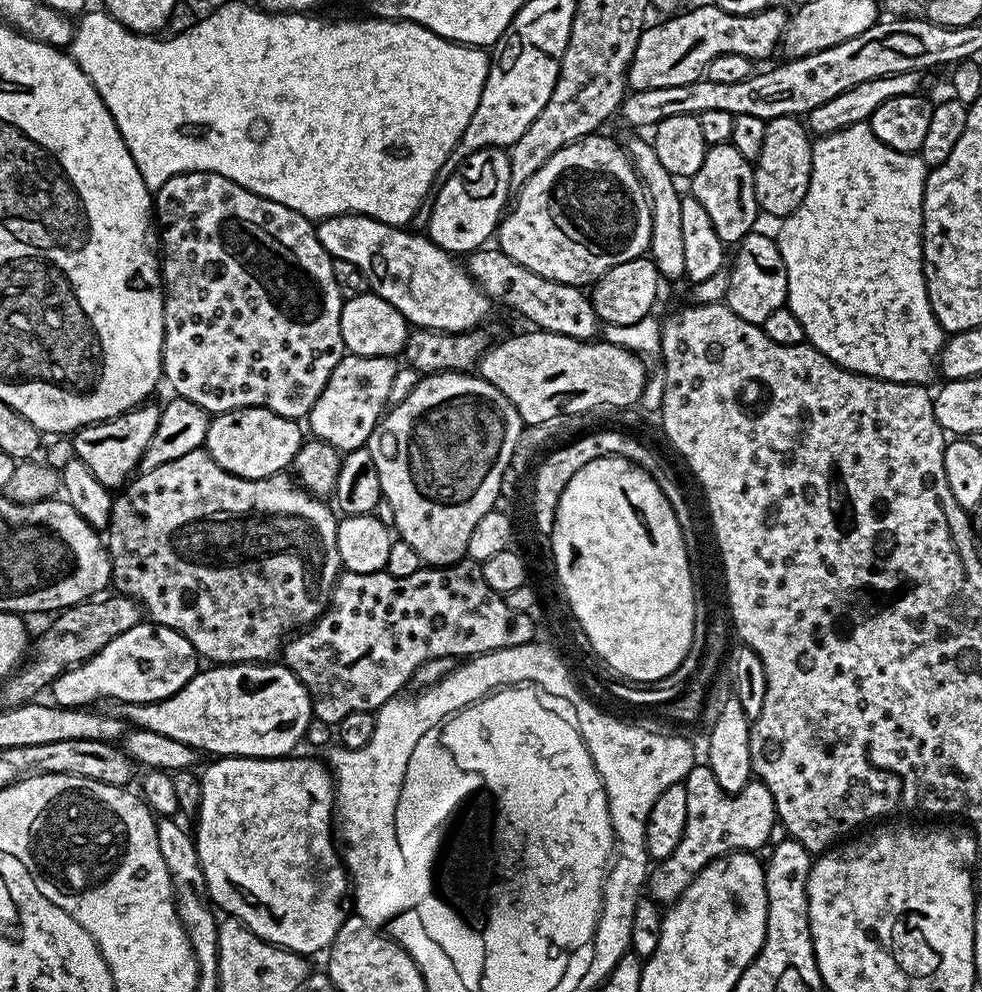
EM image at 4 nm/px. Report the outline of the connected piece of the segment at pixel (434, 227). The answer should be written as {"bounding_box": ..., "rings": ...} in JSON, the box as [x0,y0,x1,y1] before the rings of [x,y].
{"bounding_box":[426,148,512,254],"rings":[[[486,148],[470,154],[434,198],[434,210],[426,231],[428,239],[453,254],[467,254],[485,247],[491,241],[488,240],[491,236],[493,239],[505,215],[509,203],[508,188],[512,187],[510,162],[505,149]]]}

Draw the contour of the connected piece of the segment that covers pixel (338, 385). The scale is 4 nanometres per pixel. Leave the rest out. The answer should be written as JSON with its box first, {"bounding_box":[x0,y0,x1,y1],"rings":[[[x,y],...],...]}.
{"bounding_box":[306,354,396,454],"rings":[[[345,354],[338,366],[334,366],[334,374],[330,374],[322,394],[318,394],[318,402],[314,402],[307,414],[306,424],[312,427],[311,435],[334,446],[341,454],[365,447],[389,407],[388,395],[396,380],[395,362],[391,356]]]}

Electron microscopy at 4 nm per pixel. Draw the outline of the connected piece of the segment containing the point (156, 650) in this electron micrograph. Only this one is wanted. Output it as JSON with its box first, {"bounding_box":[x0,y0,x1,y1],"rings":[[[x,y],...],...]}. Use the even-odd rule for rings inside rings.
{"bounding_box":[50,622,198,708],"rings":[[[141,622],[134,625],[126,634],[118,634],[114,642],[106,642],[98,654],[94,654],[90,659],[85,660],[83,664],[77,664],[74,668],[69,668],[63,672],[57,680],[50,686],[51,699],[59,704],[61,708],[82,708],[92,706],[99,696],[105,696],[108,702],[119,702],[122,704],[153,704],[159,700],[170,698],[190,678],[196,675],[198,671],[198,657],[194,646],[178,630],[170,630],[161,624],[151,622]]]}

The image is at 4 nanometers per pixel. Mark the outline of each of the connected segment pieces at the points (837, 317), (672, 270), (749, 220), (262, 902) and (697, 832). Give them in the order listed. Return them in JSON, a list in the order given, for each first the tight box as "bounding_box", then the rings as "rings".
[{"bounding_box":[775,123,946,384],"rings":[[[871,123],[851,124],[837,132],[819,137],[812,146],[812,173],[810,186],[806,190],[806,198],[790,215],[783,217],[780,236],[775,237],[780,248],[782,262],[786,262],[786,278],[788,279],[788,298],[786,306],[802,322],[802,330],[807,343],[816,348],[826,358],[830,358],[838,366],[863,376],[873,376],[879,380],[889,380],[899,384],[929,383],[932,372],[937,371],[940,349],[943,348],[946,333],[940,327],[938,318],[932,313],[930,298],[926,290],[924,277],[924,187],[930,169],[924,159],[914,152],[899,152],[886,142],[882,142],[874,134]]]},{"bounding_box":[626,139,686,281],"rings":[[[647,139],[632,140],[626,144],[628,157],[632,160],[636,172],[644,183],[644,191],[648,193],[648,201],[652,207],[652,229],[647,255],[656,264],[657,270],[665,281],[681,279],[686,270],[686,257],[682,242],[682,192],[676,189],[677,181],[658,162],[658,154],[654,154],[651,143]]]},{"bounding_box":[690,142,761,246],"rings":[[[730,142],[714,144],[706,150],[706,158],[702,158],[698,174],[690,178],[690,195],[702,202],[706,214],[710,214],[710,222],[714,222],[714,234],[718,234],[725,246],[739,244],[757,227],[756,216],[761,215],[761,210],[754,194],[753,167],[753,161],[742,158]]]},{"bounding_box":[194,754,350,958],"rings":[[[289,754],[274,760],[260,760],[257,756],[221,756],[213,759],[212,765],[205,772],[199,773],[200,778],[200,808],[194,814],[196,828],[194,839],[198,850],[198,862],[202,866],[202,874],[206,878],[208,899],[221,913],[241,920],[244,925],[258,938],[276,944],[299,956],[312,958],[315,952],[323,953],[332,947],[338,930],[348,919],[350,912],[344,907],[350,904],[350,877],[344,866],[337,841],[334,839],[334,809],[336,807],[336,786],[334,777],[327,765],[316,760],[307,760],[301,754]]]},{"bounding_box":[646,762,778,906],"rings":[[[700,762],[682,783],[686,790],[686,830],[682,842],[678,842],[678,850],[670,858],[651,869],[646,885],[651,899],[664,906],[676,901],[712,860],[719,860],[729,852],[756,852],[764,843],[767,845],[773,839],[772,827],[778,824],[774,798],[761,780],[749,780],[741,792],[723,792],[712,769]]]}]

